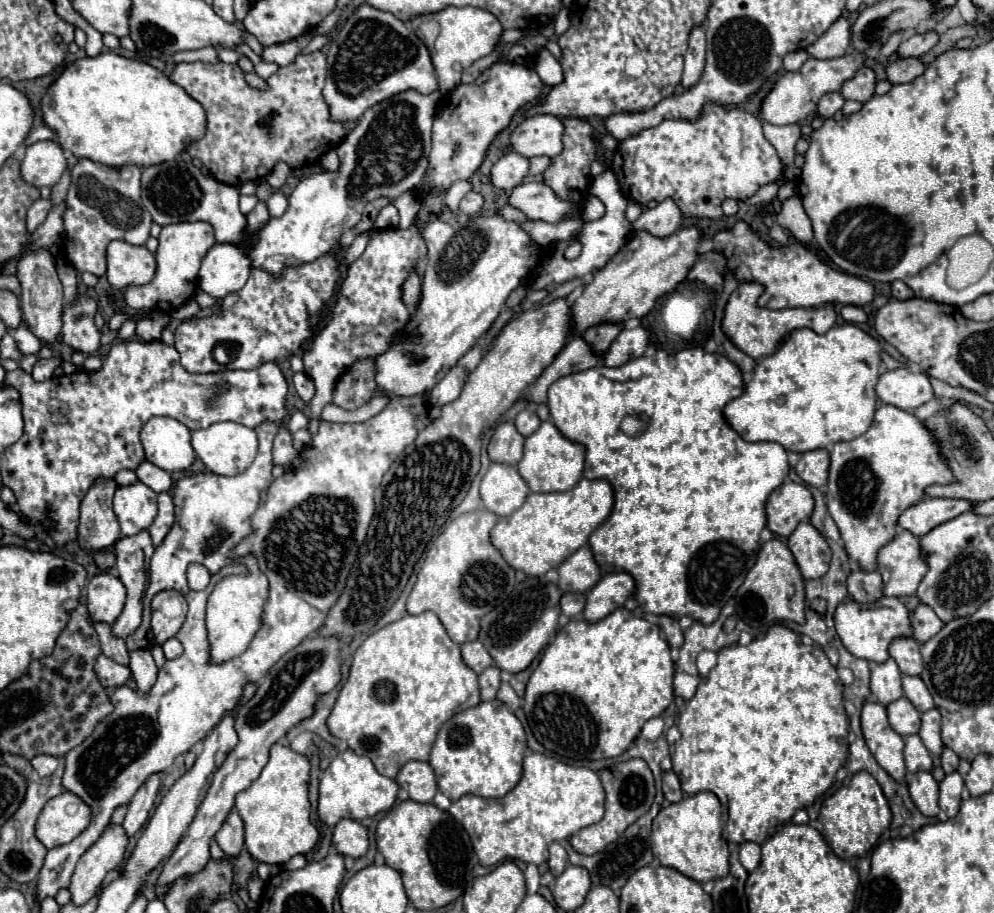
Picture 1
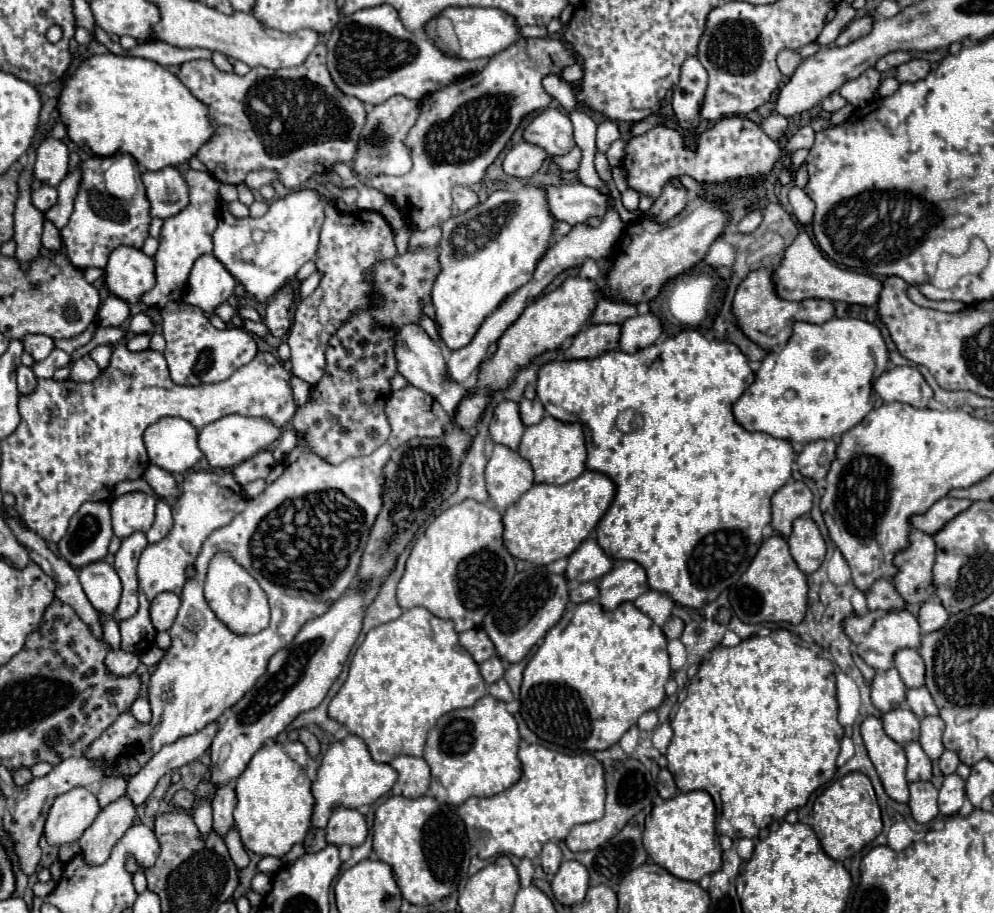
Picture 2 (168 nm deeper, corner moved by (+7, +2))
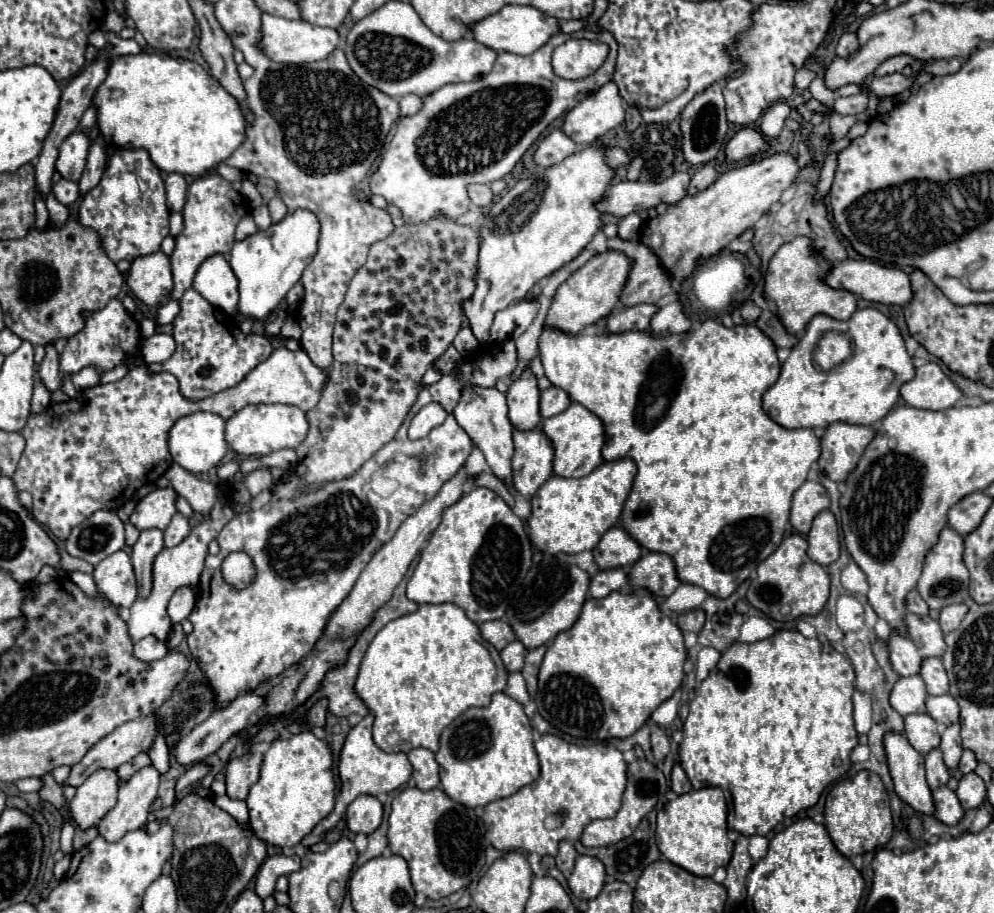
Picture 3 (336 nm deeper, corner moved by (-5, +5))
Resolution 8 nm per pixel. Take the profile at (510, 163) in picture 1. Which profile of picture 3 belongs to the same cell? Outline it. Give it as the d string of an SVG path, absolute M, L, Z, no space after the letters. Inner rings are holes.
M552 131L548 133L540 143L538 143L538 149L534 151L534 161L538 167L552 167L560 161L564 161L568 155L576 153L578 145L566 137L562 131Z

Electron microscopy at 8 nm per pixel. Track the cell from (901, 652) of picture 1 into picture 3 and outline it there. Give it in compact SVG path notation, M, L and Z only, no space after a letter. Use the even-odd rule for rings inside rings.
M940 657L924 659L924 663L920 667L920 677L924 679L930 695L948 693L948 677L946 677L946 671L944 671Z

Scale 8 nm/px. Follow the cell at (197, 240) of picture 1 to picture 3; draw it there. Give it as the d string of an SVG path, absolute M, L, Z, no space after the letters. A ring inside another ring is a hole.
M206 173L192 181L188 187L188 197L184 205L184 231L176 235L176 247L170 255L172 263L172 275L174 275L174 289L170 293L170 299L180 299L186 289L192 287L192 281L196 277L198 267L204 263L204 259L216 255L216 253L230 253L234 245L234 231L236 223L246 215L248 205L246 199L232 189L232 185L222 179L220 175Z

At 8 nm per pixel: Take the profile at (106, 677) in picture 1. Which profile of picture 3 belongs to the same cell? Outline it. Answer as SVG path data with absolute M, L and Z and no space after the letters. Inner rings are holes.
M144 637L138 643L134 643L134 655L142 663L152 663L156 659L162 659L166 653L168 653L168 647L156 637Z

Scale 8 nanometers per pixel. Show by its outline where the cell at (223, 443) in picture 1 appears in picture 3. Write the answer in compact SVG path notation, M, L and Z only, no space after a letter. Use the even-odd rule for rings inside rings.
M248 405L226 421L226 443L236 455L262 457L280 449L296 449L308 433L306 415L292 405Z

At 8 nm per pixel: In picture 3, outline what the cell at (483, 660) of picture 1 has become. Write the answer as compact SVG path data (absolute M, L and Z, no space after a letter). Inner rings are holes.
M498 619L498 621L488 621L488 623L482 623L480 625L480 635L492 643L498 651L502 651L508 643L512 643L516 637L510 629L510 625L504 621L504 619Z

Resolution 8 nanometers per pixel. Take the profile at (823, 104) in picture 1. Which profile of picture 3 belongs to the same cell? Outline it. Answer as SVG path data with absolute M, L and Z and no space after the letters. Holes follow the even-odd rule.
M864 93L850 95L850 97L836 97L834 111L840 115L858 115L866 109L866 105L868 105L868 95Z

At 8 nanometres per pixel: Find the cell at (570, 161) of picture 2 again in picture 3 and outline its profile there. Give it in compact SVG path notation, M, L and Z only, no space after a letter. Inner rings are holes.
M608 147L608 155L604 155L604 161L608 163L608 167L616 169L618 179L624 179L622 173L624 173L628 161L630 161L630 155L624 149L620 149L620 147Z

